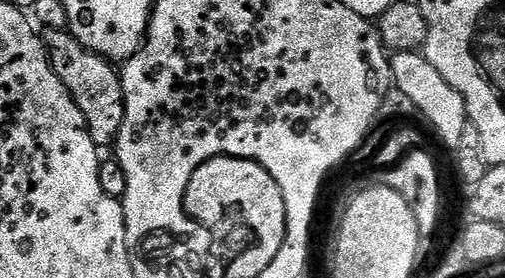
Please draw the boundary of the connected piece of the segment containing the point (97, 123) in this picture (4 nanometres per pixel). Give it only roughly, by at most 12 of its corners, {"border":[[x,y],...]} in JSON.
{"border":[[46,31],[51,66],[96,145],[125,119],[123,78],[70,31]]}

